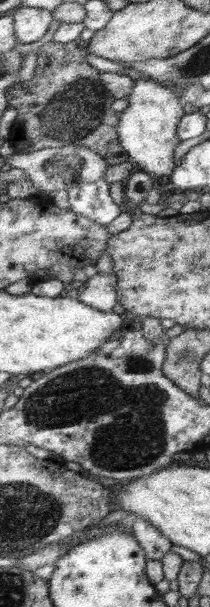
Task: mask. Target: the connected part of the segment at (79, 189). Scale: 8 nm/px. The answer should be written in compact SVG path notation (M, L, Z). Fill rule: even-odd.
M104 179L76 182L67 191L69 208L98 224L110 224L122 212L120 205L110 197L109 184Z

